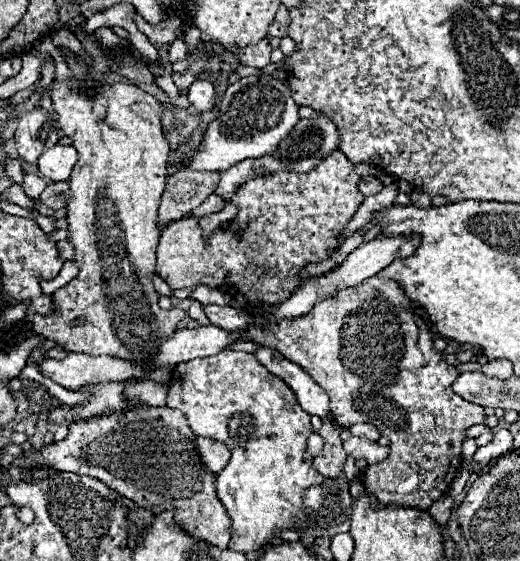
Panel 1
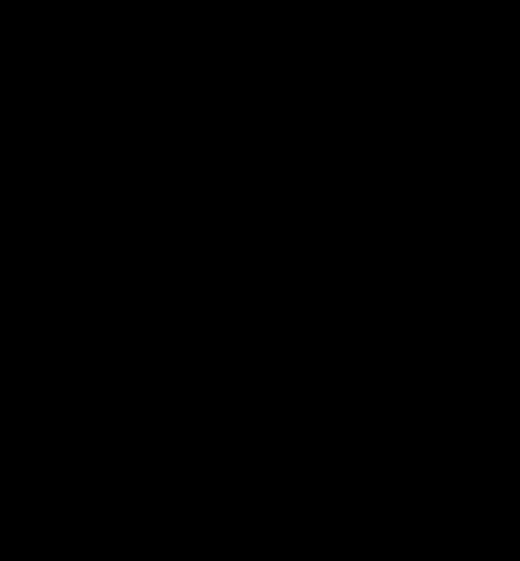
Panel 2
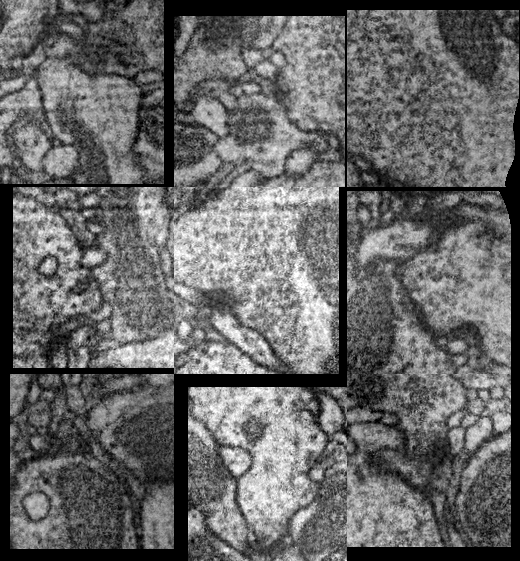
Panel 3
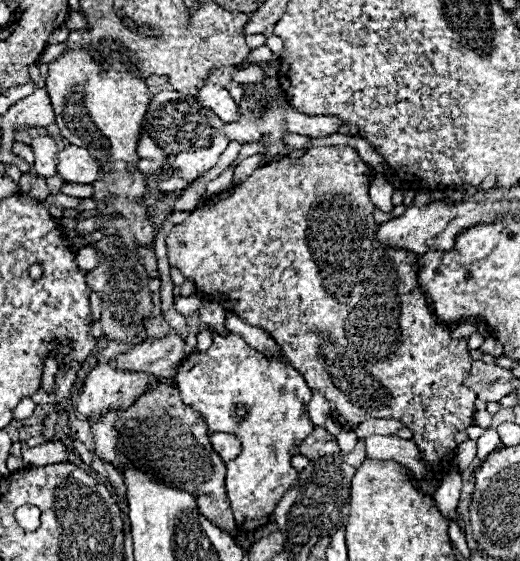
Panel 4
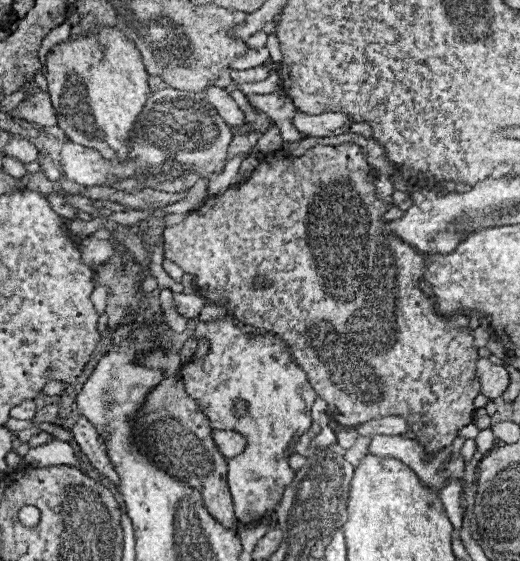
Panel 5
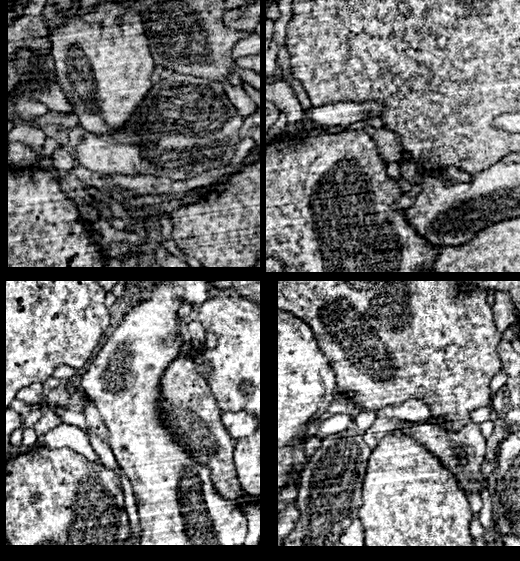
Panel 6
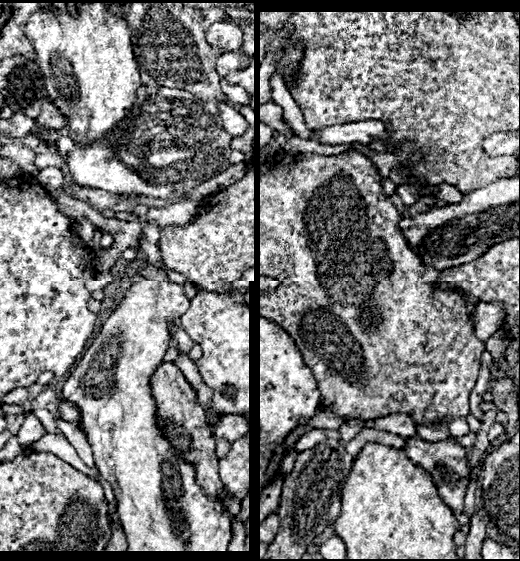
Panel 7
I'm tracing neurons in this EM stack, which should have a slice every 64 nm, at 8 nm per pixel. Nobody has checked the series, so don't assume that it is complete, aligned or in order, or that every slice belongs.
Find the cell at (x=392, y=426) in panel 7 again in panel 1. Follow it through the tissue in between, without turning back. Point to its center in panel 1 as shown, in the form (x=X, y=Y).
(x=367, y=431)

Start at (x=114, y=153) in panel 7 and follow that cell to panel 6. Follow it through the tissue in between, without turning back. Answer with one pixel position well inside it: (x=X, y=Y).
(x=184, y=125)

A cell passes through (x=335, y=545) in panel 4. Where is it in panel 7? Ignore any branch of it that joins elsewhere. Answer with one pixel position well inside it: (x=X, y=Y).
(x=335, y=550)

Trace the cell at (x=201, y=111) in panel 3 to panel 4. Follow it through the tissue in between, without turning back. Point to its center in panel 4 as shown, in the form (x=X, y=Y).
(x=218, y=99)

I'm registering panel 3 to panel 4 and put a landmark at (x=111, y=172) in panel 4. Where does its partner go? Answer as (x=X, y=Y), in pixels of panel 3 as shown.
(x=101, y=168)

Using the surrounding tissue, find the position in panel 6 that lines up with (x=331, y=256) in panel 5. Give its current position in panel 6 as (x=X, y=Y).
(x=336, y=247)

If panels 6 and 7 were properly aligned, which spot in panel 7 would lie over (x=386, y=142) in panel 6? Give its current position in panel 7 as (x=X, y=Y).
(x=379, y=163)

